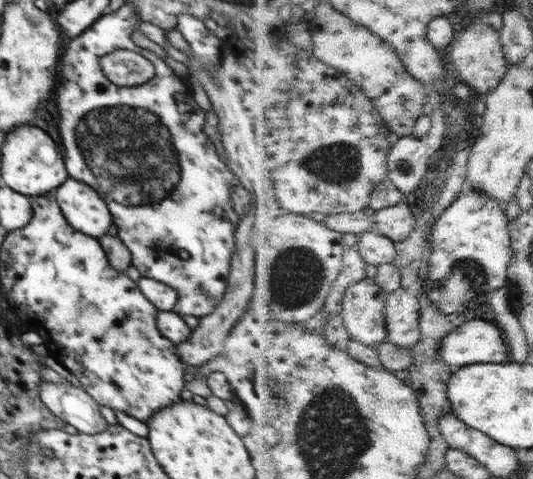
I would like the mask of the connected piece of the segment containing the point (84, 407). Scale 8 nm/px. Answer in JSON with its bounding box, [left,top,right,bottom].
[41,383,109,435]

